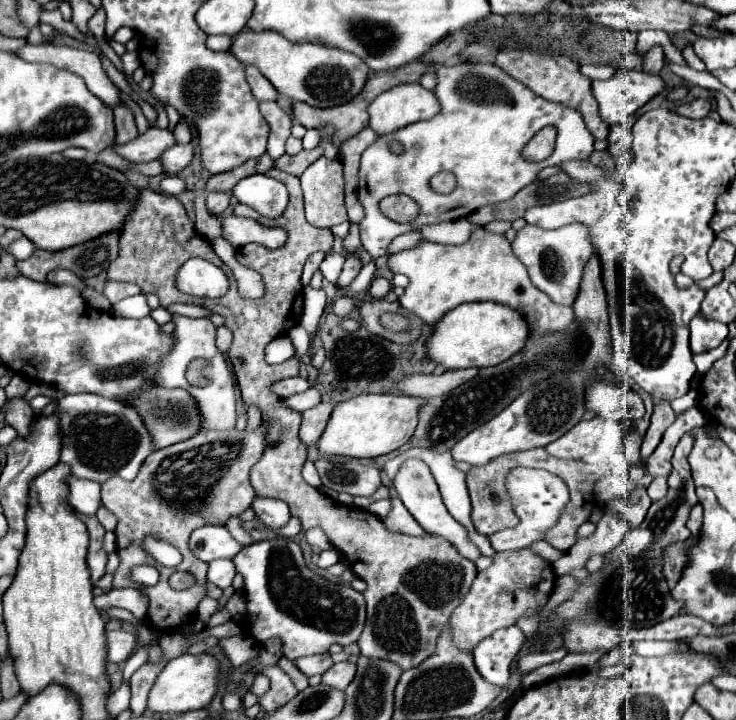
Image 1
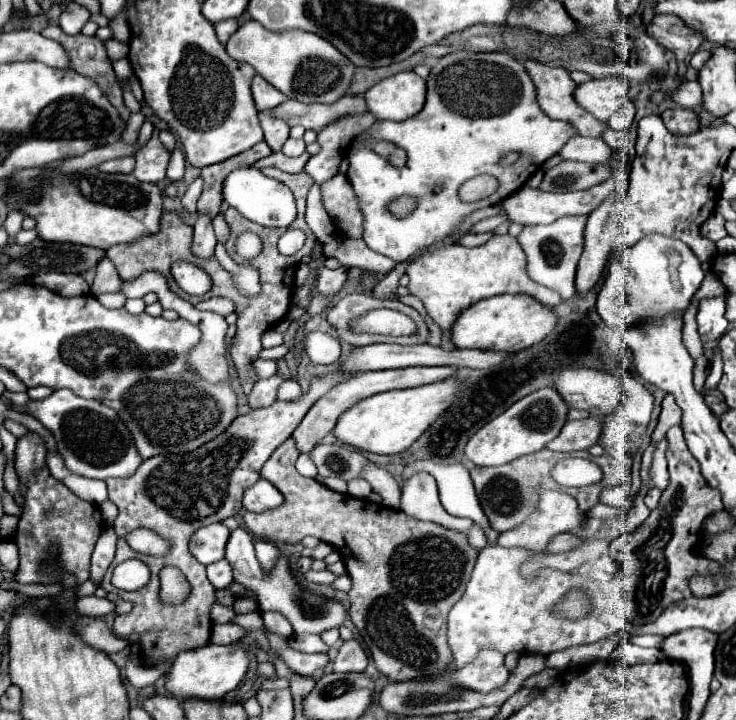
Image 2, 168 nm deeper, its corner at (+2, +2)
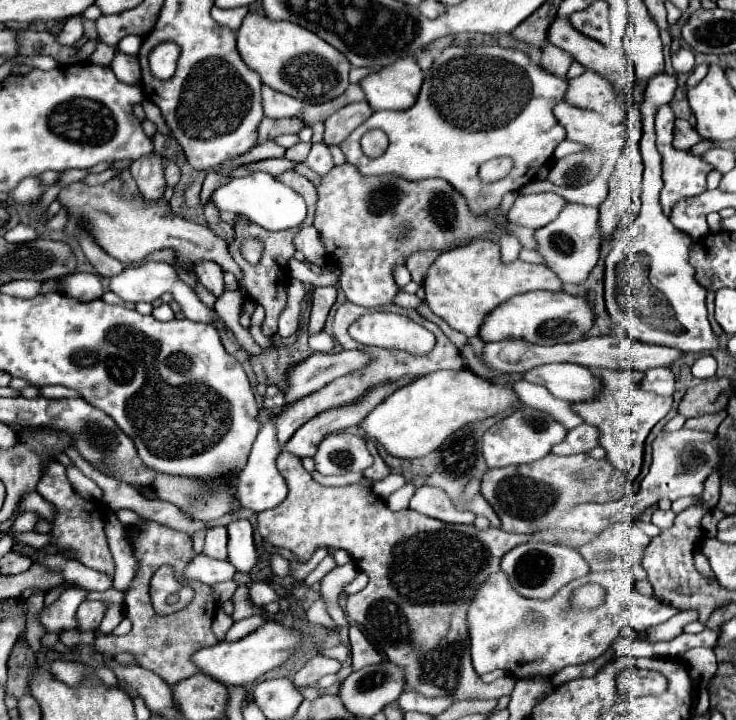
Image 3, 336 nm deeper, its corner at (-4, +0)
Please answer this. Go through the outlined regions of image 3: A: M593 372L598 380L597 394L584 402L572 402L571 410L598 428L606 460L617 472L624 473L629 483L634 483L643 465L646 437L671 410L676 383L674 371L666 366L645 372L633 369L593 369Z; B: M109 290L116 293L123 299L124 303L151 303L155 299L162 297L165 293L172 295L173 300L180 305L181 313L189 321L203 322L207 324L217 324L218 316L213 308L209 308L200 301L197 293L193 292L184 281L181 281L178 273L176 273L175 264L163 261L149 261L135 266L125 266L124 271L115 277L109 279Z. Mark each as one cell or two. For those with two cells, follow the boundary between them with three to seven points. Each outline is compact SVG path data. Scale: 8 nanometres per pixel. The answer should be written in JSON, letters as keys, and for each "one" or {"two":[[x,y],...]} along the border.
{"A":{"two":[[645,372],[642,379],[642,386],[645,389],[660,395],[672,396]]},"B":"one"}

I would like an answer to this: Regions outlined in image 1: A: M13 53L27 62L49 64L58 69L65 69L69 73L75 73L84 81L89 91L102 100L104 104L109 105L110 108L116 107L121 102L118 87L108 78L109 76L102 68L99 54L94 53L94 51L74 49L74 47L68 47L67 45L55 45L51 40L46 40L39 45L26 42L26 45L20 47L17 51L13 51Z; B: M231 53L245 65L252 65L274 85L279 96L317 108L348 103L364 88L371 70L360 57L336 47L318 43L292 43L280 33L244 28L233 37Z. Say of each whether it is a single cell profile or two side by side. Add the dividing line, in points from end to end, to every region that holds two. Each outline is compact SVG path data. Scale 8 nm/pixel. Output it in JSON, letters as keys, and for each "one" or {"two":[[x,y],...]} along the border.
{"A":"one","B":"one"}

